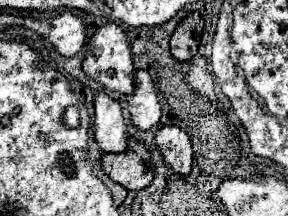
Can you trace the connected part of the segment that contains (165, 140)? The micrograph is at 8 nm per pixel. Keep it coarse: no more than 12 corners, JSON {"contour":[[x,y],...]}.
{"contour":[[176,125],[160,127],[156,147],[176,175],[192,165],[190,137]]}

